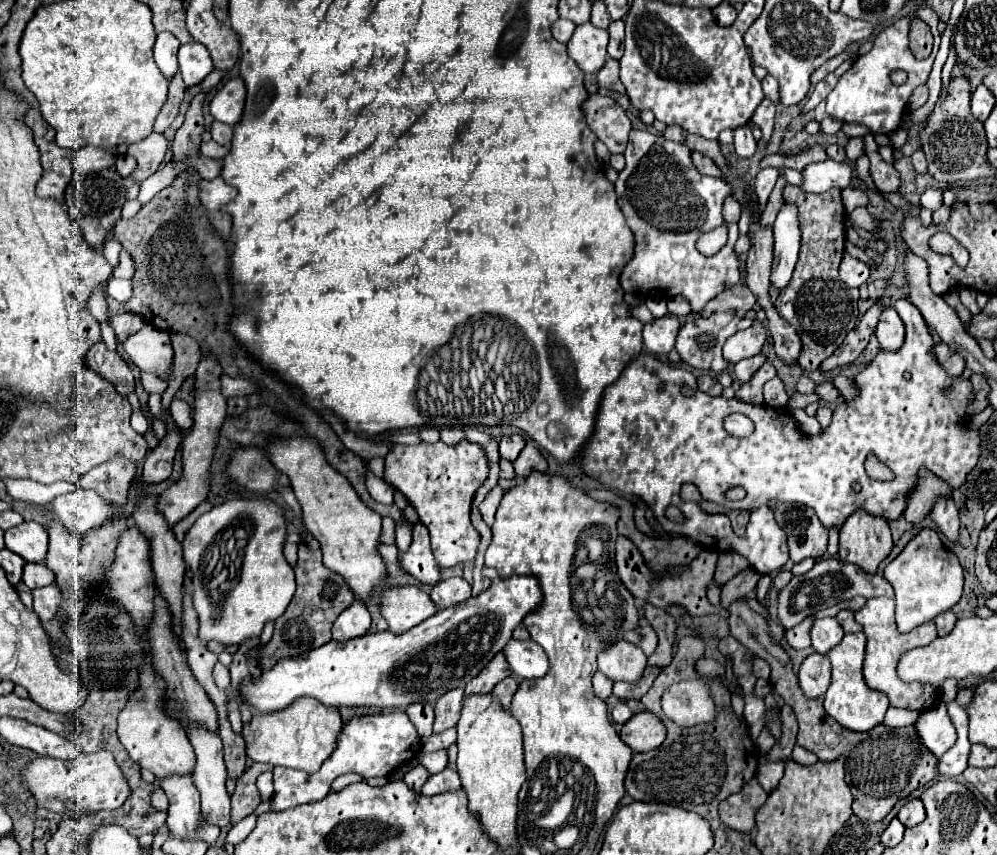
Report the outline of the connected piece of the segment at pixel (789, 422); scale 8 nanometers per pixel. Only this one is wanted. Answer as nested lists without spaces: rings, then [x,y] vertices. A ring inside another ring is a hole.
[[[899,299],[893,307],[905,323],[903,347],[899,347],[897,351],[880,351],[863,371],[853,377],[853,383],[859,389],[859,397],[855,397],[853,401],[841,401],[833,411],[831,425],[819,435],[805,435],[799,425],[795,425],[795,419],[787,407],[751,405],[735,397],[725,399],[723,395],[711,397],[697,389],[697,385],[693,383],[693,373],[679,367],[669,367],[667,361],[661,361],[655,355],[643,351],[631,363],[627,363],[615,383],[605,387],[595,419],[595,431],[581,449],[577,465],[583,469],[585,475],[599,479],[599,483],[607,485],[609,489],[615,487],[625,495],[629,493],[647,501],[655,519],[665,531],[683,535],[703,549],[735,551],[749,559],[751,567],[761,575],[779,571],[789,561],[787,533],[777,525],[773,511],[767,507],[769,499],[813,507],[825,529],[841,529],[845,519],[857,509],[865,509],[869,515],[881,517],[885,521],[895,521],[905,511],[907,495],[917,485],[921,465],[925,465],[933,475],[949,483],[951,489],[959,489],[979,461],[981,439],[979,429],[965,429],[965,425],[969,423],[967,407],[975,399],[971,379],[949,377],[947,371],[943,371],[943,367],[933,355],[933,337],[929,333],[929,327],[923,321],[919,309],[909,299]],[[683,387],[691,389],[693,395],[683,395]],[[731,413],[747,415],[755,425],[753,435],[741,439],[729,437],[723,429],[723,419]],[[869,453],[873,453],[881,463],[893,469],[893,481],[875,481],[867,477],[865,459]],[[853,481],[861,483],[859,493],[851,489]],[[683,483],[693,483],[707,501],[729,505],[731,509],[747,509],[751,513],[747,537],[741,539],[733,535],[727,515],[701,515],[701,507],[697,503],[685,503],[681,499]],[[737,485],[747,491],[747,497],[743,501],[725,503],[727,489]],[[669,505],[675,505],[683,511],[685,523],[671,523],[665,517],[665,509]]]

